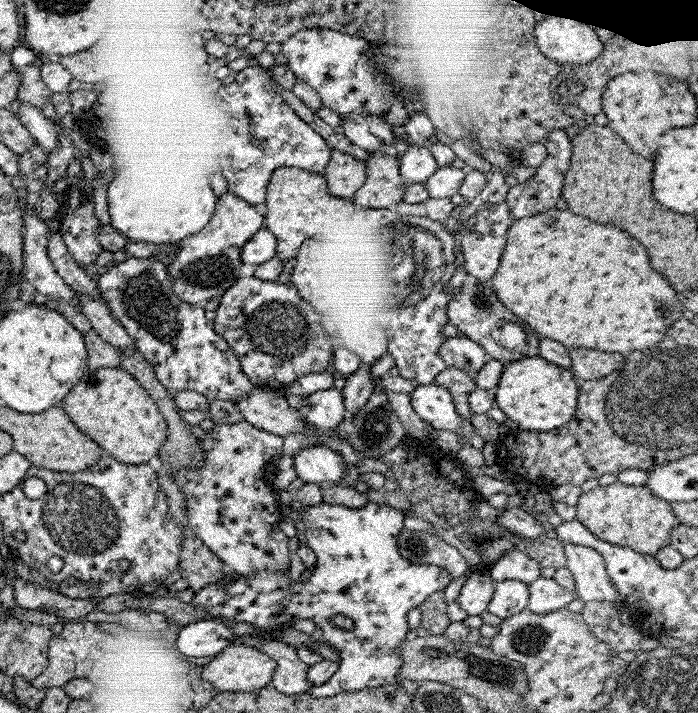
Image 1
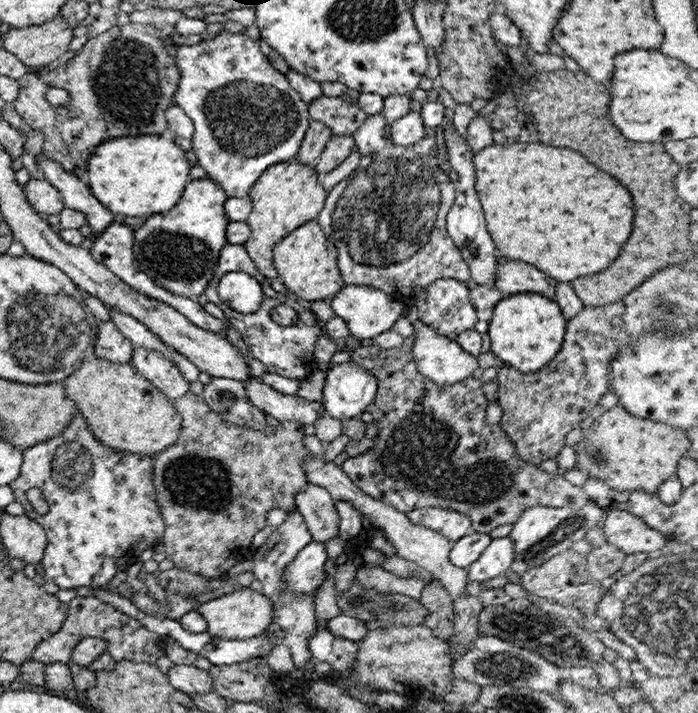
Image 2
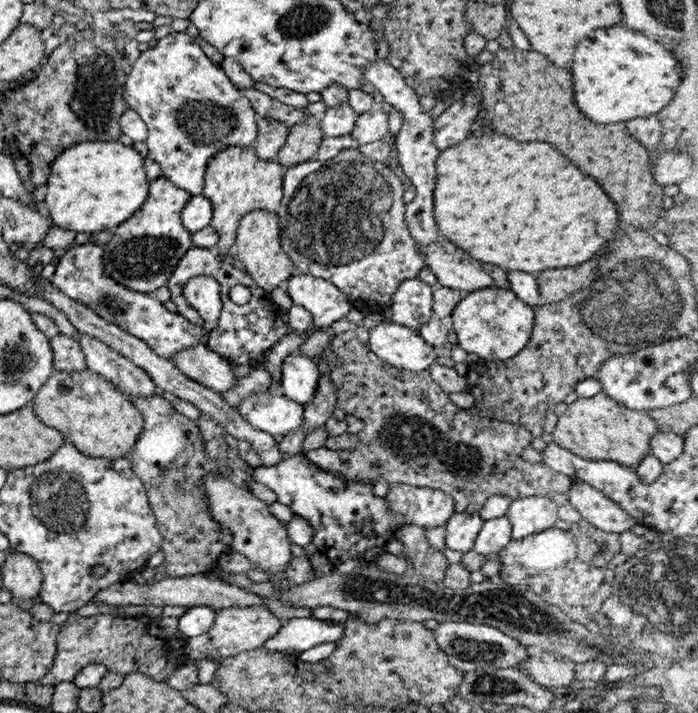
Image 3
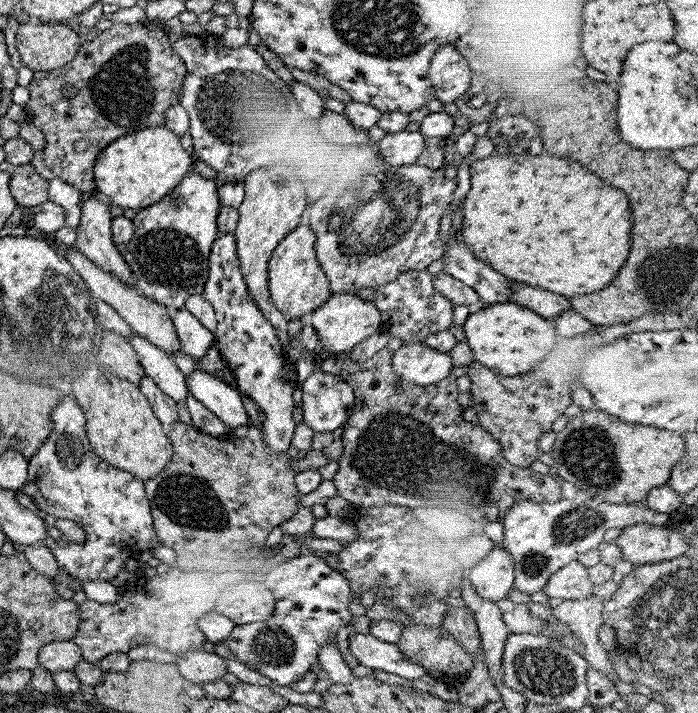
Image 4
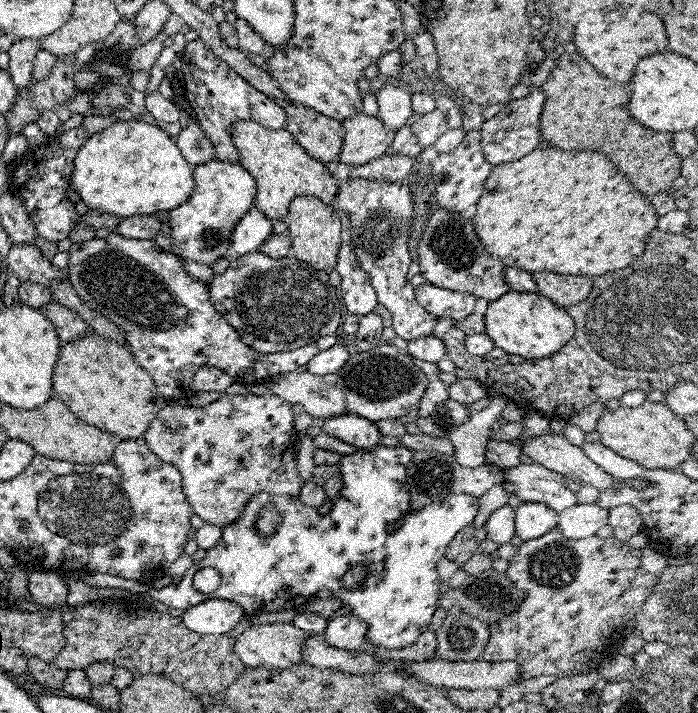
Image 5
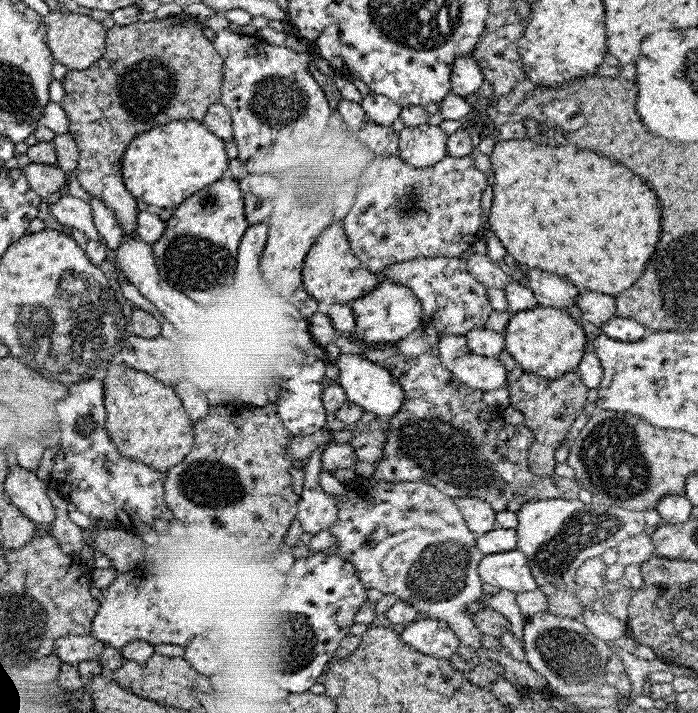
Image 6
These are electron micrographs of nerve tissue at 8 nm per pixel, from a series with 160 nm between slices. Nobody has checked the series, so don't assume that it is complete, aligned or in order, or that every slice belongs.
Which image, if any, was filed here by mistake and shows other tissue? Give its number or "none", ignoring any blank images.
none

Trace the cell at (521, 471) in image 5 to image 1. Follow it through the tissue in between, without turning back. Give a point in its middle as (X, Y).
(513, 565)

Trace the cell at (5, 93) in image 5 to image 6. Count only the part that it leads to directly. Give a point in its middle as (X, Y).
(134, 258)

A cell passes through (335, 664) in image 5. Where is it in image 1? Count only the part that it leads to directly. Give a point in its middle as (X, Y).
(291, 674)

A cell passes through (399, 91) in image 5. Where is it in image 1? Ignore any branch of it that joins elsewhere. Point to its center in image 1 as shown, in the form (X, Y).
(416, 165)

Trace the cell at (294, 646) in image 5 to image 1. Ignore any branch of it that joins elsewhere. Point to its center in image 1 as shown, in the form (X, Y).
(239, 668)

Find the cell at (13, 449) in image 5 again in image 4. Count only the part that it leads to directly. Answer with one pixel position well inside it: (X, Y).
(9, 472)

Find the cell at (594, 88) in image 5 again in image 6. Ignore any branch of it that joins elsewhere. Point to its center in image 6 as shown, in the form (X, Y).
(697, 279)

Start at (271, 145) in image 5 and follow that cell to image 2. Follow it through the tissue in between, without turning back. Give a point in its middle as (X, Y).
(286, 196)

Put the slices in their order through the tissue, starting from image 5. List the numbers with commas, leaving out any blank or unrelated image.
5, 1, 3, 2, 4, 6

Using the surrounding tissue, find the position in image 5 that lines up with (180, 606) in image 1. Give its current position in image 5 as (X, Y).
(188, 581)

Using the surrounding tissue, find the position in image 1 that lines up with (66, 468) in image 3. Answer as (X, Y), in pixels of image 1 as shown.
(87, 474)

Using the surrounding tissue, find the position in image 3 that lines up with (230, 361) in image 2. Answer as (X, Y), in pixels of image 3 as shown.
(191, 365)

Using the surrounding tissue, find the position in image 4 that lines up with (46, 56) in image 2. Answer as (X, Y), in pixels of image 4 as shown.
(60, 54)

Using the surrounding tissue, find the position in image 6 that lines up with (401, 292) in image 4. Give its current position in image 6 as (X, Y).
(445, 282)

